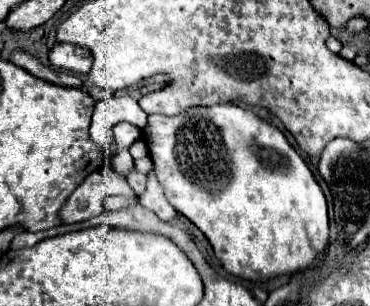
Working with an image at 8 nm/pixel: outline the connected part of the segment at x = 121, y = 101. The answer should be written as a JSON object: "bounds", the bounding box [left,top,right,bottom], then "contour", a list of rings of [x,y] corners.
{"bounds":[90,96,148,161],"contour":[[[114,96],[108,100],[98,102],[90,136],[100,146],[100,152],[105,161],[111,161],[114,156],[114,124],[129,122],[139,129],[143,129],[148,123],[148,115],[138,106],[138,102],[132,96]]]}

